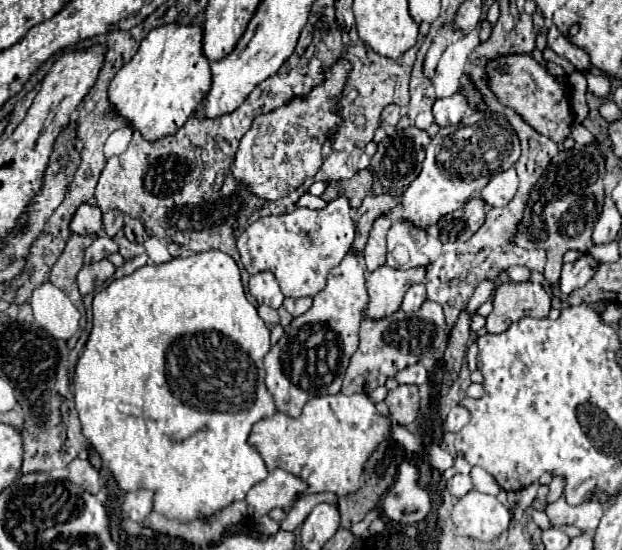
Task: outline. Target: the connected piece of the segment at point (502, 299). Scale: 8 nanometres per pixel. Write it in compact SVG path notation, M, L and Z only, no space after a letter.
M533 281L503 283L493 295L493 311L487 317L489 333L503 333L521 317L547 317L551 309L551 295Z

